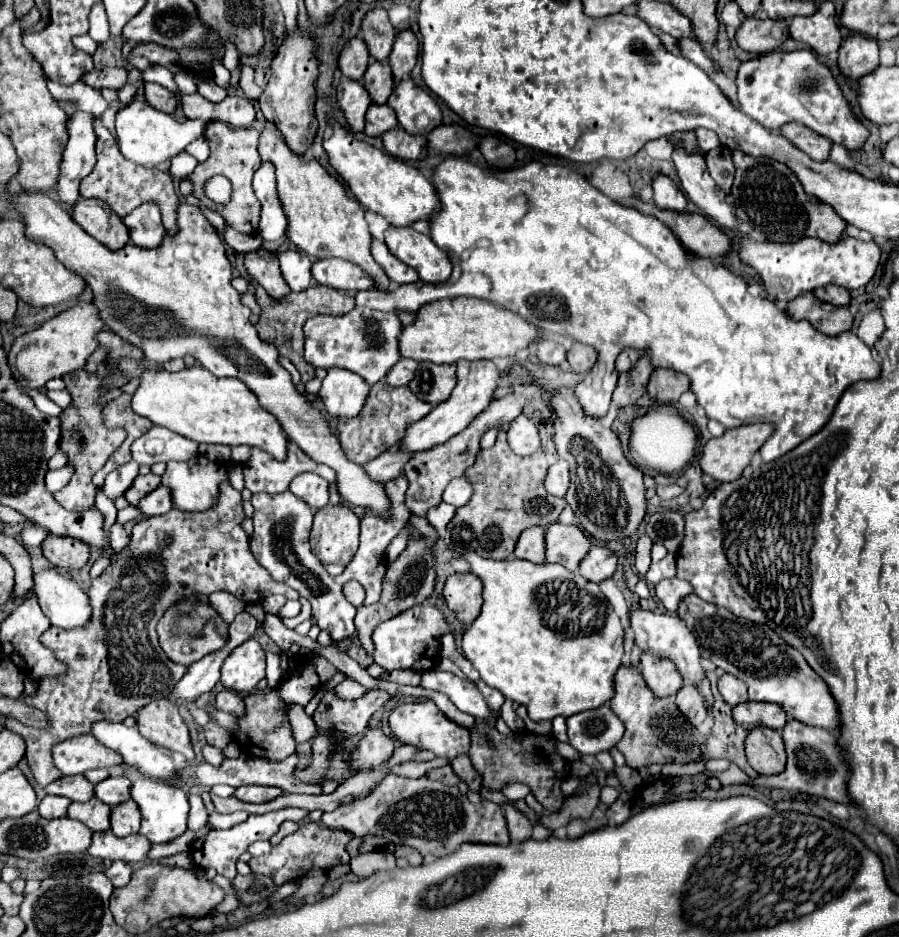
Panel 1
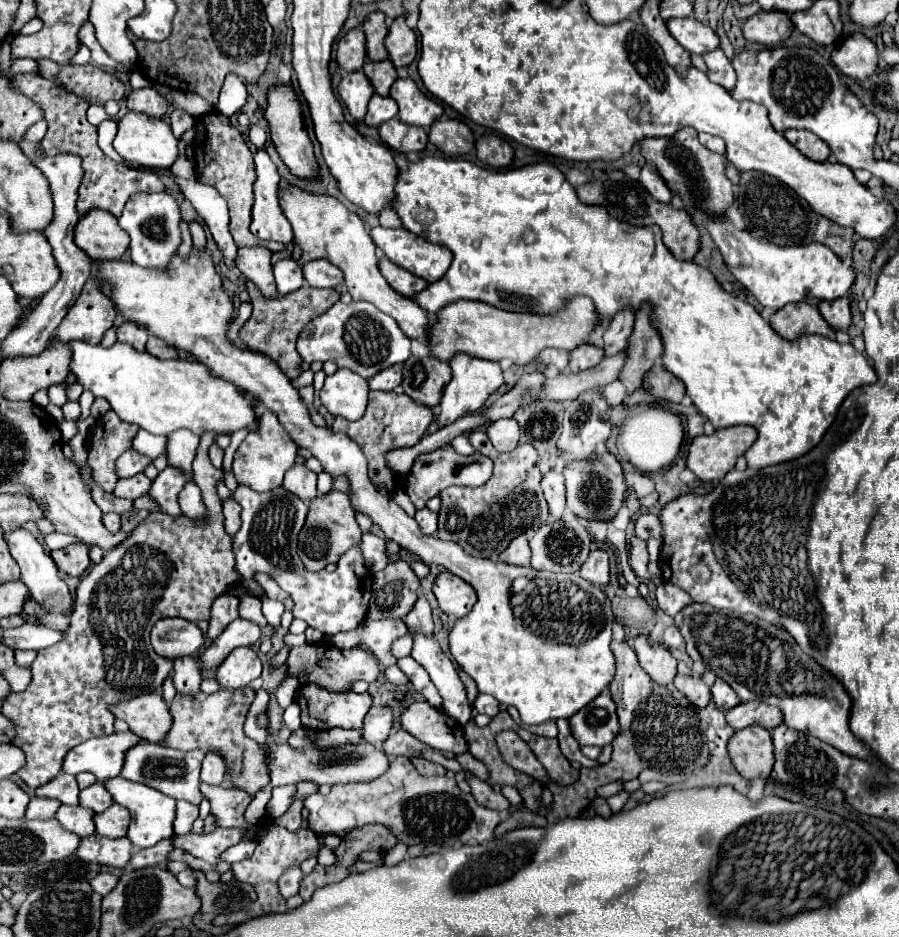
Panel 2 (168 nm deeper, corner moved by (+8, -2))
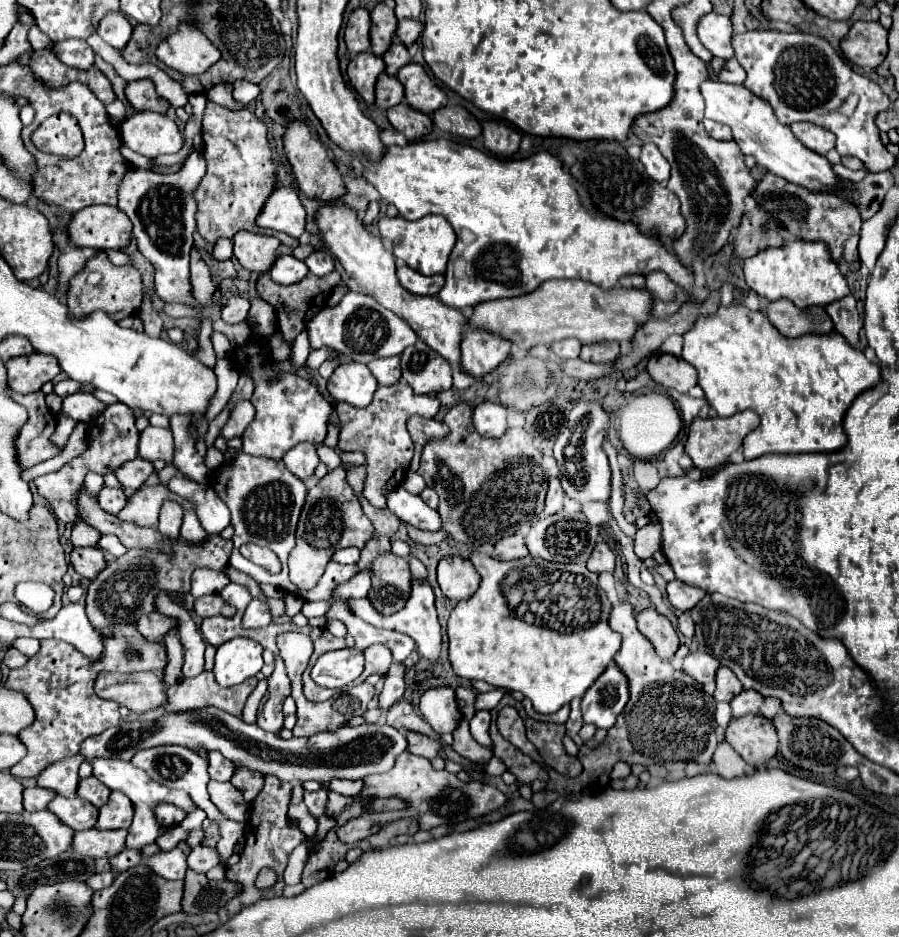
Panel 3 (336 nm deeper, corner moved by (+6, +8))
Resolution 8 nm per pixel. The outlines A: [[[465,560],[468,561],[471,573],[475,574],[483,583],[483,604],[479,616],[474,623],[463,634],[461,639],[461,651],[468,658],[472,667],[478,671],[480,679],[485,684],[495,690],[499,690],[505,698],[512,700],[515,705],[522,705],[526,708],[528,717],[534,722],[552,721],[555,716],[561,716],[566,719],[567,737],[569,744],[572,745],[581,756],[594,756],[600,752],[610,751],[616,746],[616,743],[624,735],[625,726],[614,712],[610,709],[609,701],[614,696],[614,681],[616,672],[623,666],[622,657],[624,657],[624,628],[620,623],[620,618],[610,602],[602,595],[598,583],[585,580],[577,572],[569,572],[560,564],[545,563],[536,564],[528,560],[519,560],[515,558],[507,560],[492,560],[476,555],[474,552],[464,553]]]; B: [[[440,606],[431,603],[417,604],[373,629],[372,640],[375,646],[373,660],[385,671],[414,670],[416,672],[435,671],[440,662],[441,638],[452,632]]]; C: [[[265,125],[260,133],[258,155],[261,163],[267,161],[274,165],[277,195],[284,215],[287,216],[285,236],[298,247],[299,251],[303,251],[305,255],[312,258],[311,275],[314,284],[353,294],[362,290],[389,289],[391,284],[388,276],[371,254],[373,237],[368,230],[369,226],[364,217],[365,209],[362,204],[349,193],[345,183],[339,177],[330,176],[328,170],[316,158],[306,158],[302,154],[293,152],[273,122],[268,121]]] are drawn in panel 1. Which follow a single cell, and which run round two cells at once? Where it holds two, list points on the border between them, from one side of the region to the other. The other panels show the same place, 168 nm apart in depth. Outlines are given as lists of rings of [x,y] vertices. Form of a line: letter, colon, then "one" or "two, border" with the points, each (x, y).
A: two, border (608, 703), (570, 715), (566, 719)
B: one
C: two, border (313, 260), (334, 256), (351, 261), (371, 276), (376, 288)

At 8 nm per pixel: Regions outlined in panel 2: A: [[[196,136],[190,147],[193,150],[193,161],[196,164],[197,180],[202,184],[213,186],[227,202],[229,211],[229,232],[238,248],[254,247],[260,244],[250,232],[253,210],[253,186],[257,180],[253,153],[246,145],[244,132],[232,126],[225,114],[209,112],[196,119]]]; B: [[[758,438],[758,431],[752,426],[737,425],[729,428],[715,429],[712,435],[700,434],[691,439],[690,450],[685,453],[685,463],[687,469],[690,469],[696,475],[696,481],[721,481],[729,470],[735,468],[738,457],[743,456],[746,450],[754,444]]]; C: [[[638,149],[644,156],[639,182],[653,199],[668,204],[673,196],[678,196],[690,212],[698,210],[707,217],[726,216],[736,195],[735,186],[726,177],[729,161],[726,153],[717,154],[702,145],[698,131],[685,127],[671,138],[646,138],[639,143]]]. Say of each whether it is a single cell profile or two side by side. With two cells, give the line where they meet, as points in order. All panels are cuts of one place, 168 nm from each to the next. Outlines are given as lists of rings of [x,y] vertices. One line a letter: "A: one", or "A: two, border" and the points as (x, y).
A: one
B: one
C: two, border (644, 162), (648, 161), (654, 166), (670, 189), (672, 196)

